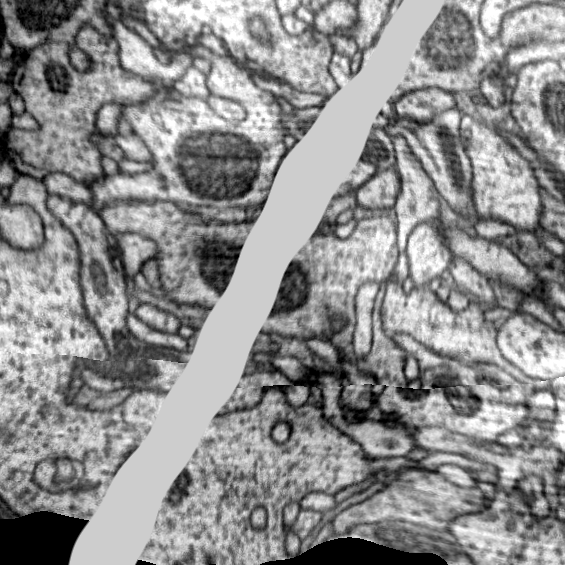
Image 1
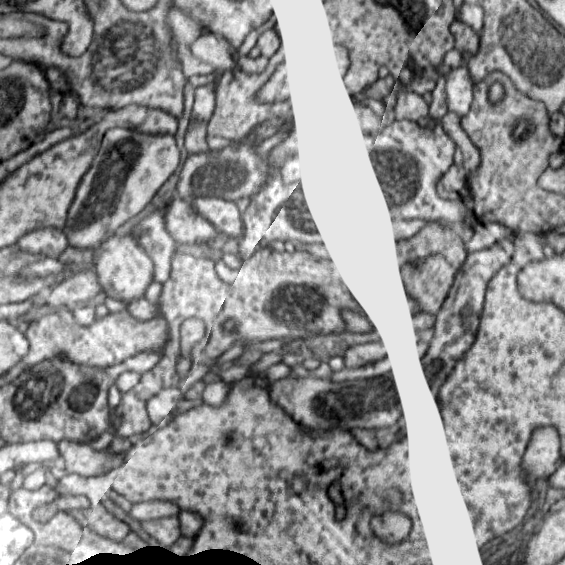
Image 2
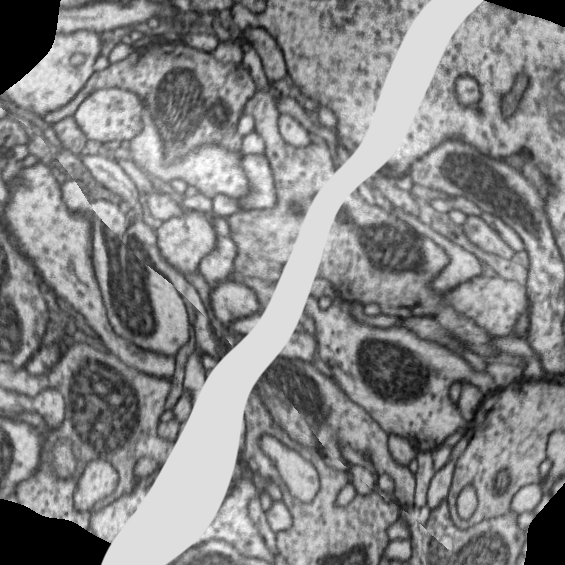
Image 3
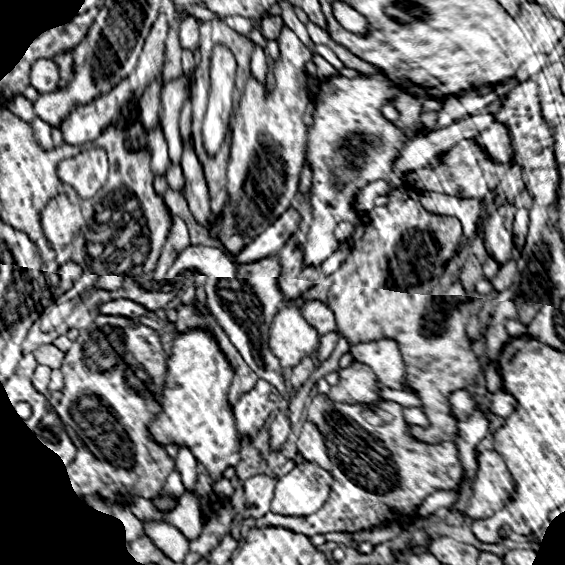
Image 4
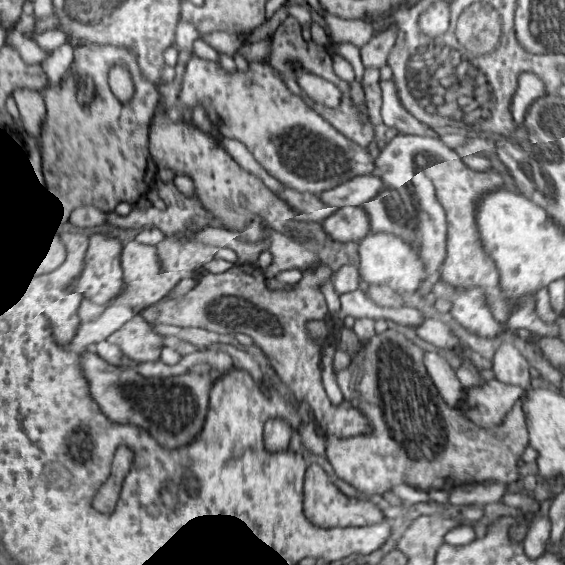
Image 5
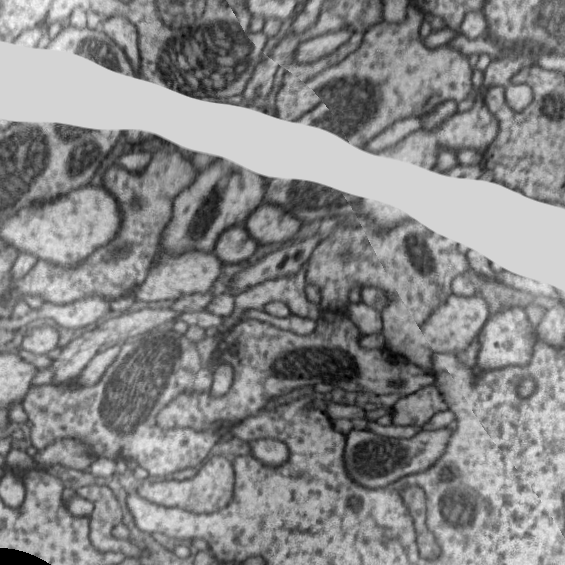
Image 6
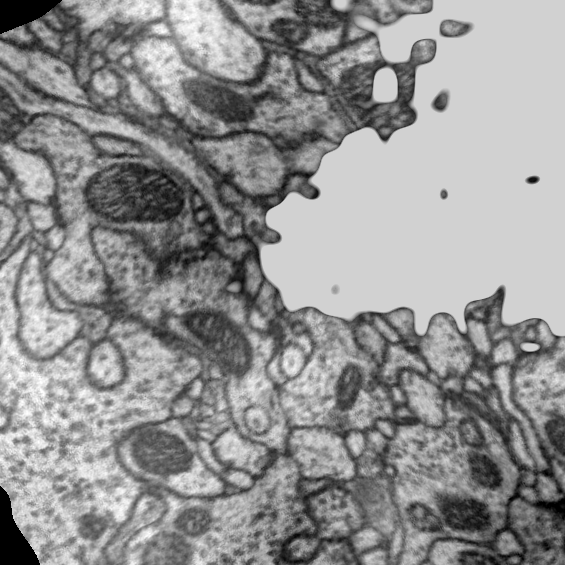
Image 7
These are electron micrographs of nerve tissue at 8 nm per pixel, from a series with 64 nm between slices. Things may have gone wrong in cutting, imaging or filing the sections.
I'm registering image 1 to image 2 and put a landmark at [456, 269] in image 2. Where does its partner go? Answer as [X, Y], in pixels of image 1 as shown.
[117, 237]

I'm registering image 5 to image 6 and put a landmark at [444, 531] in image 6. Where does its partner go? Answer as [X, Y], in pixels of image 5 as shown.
[87, 477]

